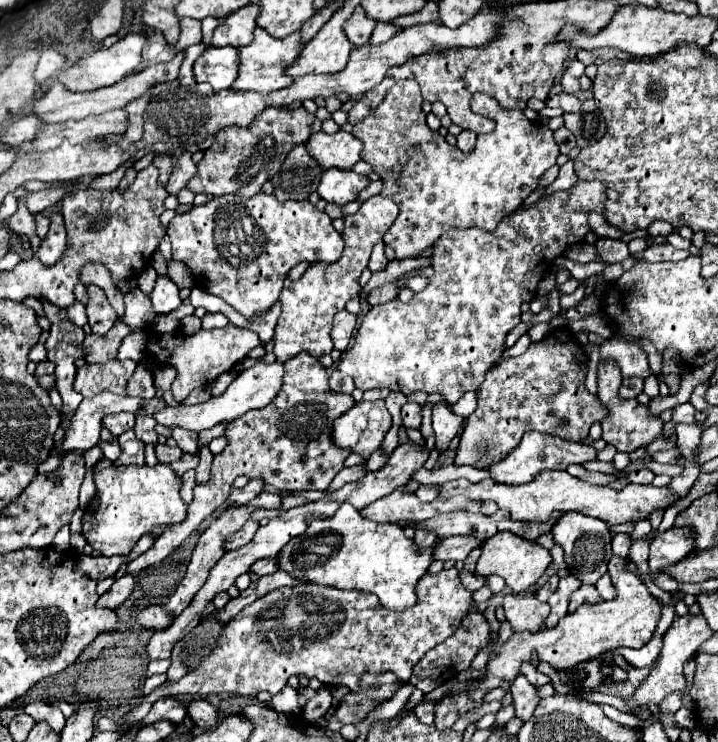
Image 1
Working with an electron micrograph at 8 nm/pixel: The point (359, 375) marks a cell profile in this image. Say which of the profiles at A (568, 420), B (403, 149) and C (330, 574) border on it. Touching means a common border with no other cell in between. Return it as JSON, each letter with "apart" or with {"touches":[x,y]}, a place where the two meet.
{"A":{"touches":[486,373]},"B":{"touches":[476,227]},"C":"apart"}

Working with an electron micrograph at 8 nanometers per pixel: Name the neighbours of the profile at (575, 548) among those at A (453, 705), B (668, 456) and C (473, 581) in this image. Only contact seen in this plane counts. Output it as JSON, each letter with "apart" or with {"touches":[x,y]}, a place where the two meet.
{"A":{"touches":[608,563]},"B":"apart","C":"apart"}

